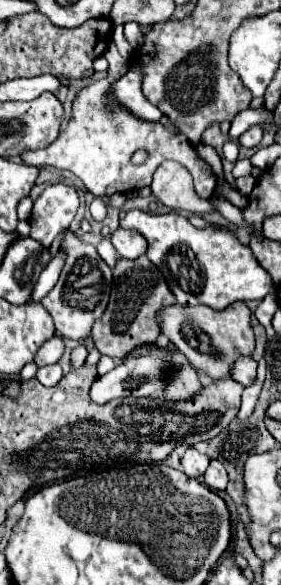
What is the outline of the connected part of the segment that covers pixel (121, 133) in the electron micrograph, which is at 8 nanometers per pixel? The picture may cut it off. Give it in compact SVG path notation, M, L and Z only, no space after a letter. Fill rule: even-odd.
M113 43L109 45L105 59L109 61L107 77L77 93L77 97L73 99L73 113L69 117L69 123L59 133L57 141L41 151L23 151L21 161L33 167L55 167L55 169L71 171L85 183L85 187L95 197L111 197L113 193L129 193L151 185L151 177L155 169L165 159L171 159L181 163L193 175L197 195L203 199L209 199L217 185L217 177L213 169L197 155L195 145L191 145L191 141L183 133L171 133L159 121L151 123L135 117L127 107L117 103L109 95L111 85L127 73L129 61L119 55ZM137 149L145 149L149 155L147 161L141 165L135 165L131 161Z

